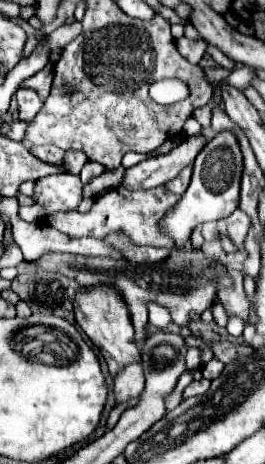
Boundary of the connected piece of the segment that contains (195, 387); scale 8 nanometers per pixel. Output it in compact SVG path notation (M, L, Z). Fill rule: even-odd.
M201 378L201 380L197 380L197 382L191 382L185 390L183 390L183 400L185 398L191 398L191 396L197 396L197 394L203 394L203 392L207 392L207 388L211 386L211 382L209 380L205 380L205 378Z

